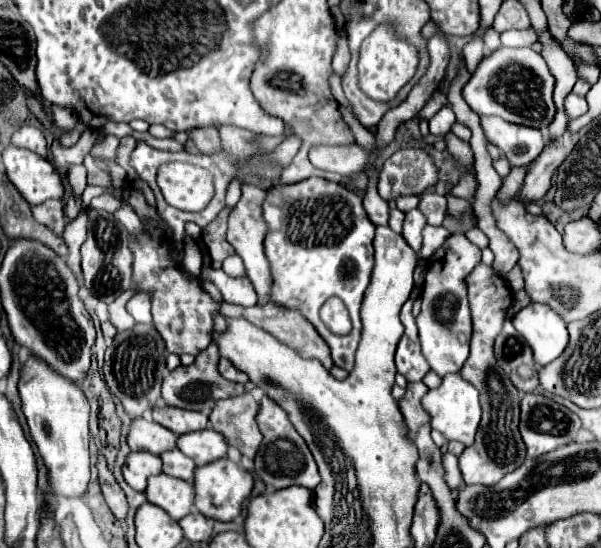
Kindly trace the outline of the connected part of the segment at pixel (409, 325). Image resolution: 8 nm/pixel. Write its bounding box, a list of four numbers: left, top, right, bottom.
[396,300,430,382]

